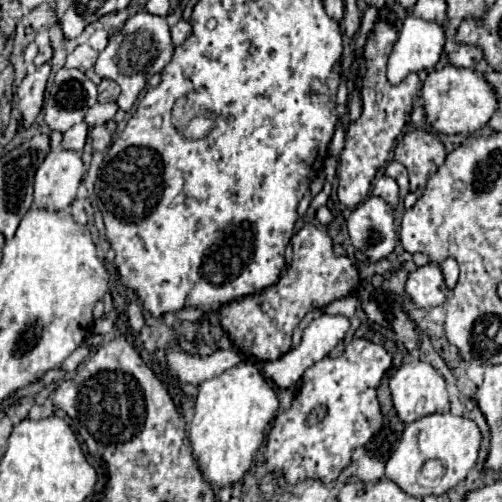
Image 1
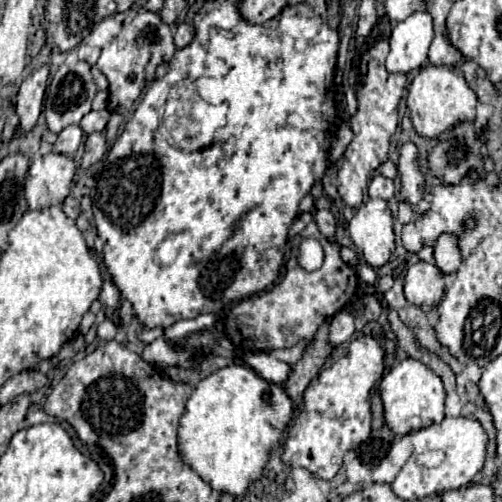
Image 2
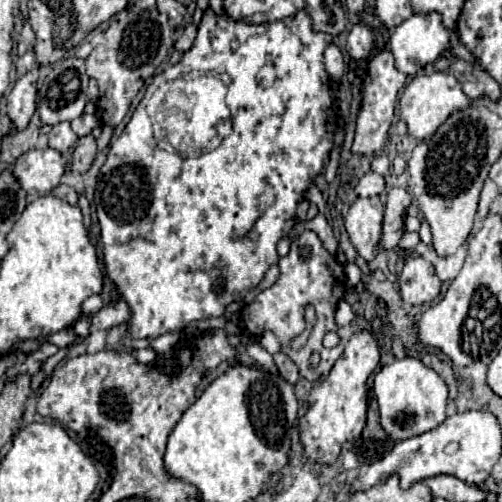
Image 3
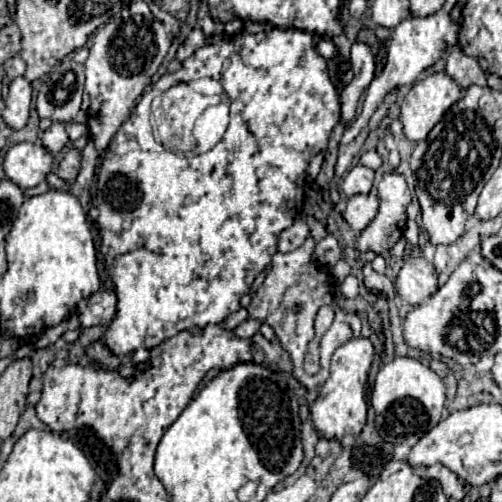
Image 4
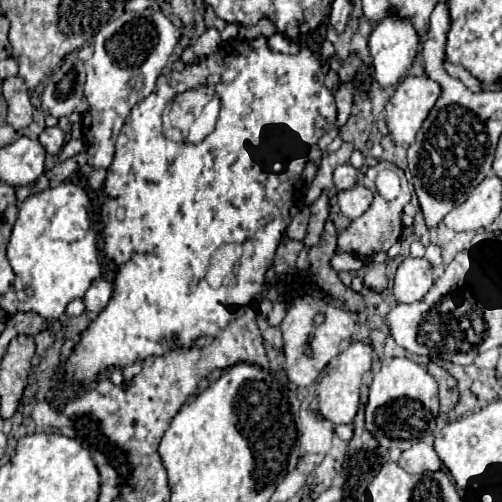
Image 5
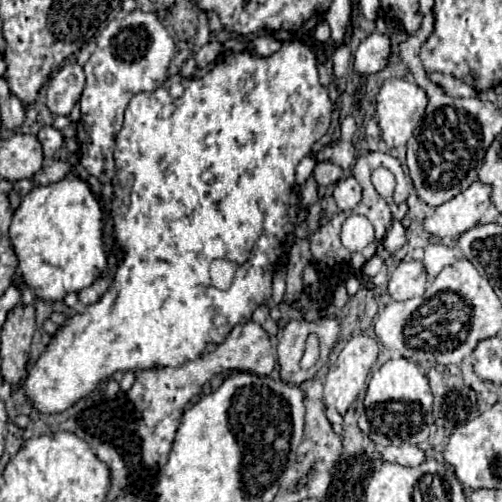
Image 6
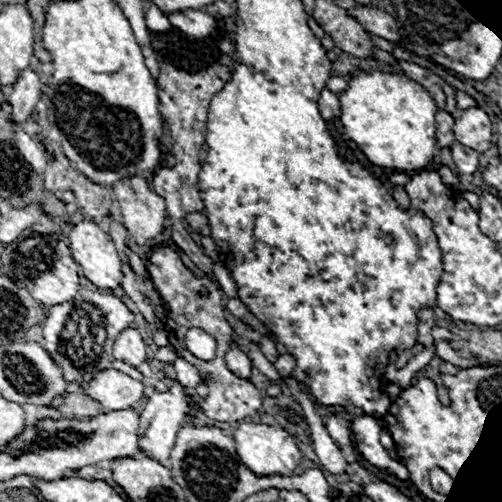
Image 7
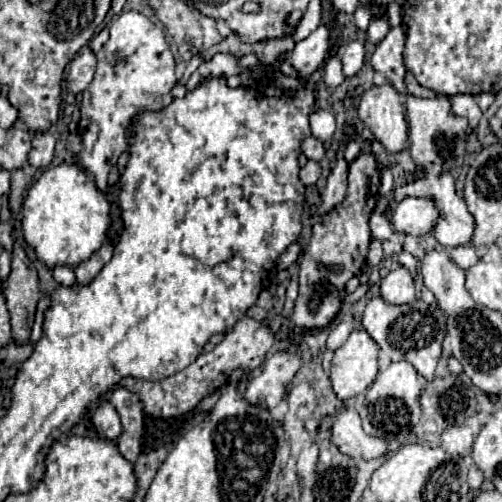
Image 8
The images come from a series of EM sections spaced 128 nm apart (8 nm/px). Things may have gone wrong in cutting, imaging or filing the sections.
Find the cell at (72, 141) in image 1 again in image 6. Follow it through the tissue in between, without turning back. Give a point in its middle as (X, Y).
(52, 140)

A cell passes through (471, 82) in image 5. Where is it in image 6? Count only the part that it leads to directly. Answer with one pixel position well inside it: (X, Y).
(451, 87)

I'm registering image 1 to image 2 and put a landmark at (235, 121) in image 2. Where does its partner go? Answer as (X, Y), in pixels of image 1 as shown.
(234, 121)

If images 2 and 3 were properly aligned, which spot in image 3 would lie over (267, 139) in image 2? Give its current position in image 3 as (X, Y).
(265, 140)

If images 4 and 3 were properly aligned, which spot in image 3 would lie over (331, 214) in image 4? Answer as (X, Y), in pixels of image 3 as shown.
(330, 214)

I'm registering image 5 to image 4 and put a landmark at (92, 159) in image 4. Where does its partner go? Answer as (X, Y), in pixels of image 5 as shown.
(93, 159)

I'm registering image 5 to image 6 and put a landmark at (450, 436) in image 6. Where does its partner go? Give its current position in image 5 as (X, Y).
(451, 434)

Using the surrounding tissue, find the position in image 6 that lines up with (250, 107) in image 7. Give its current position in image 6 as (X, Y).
(143, 343)

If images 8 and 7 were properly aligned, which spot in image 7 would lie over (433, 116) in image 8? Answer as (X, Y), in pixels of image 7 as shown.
(240, 477)

